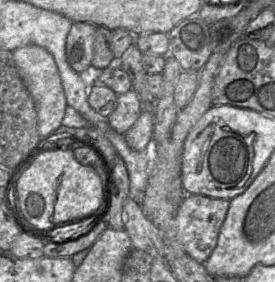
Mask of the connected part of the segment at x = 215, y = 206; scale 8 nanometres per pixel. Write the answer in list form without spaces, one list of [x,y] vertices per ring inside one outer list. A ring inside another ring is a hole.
[[[198,194],[186,195],[175,220],[185,251],[196,261],[204,263],[218,241],[230,200]]]

